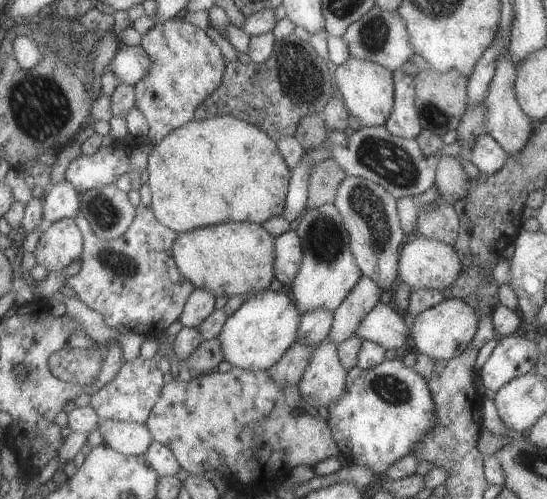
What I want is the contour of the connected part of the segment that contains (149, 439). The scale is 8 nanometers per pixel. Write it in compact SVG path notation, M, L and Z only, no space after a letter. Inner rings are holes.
M102 418L99 432L104 437L104 443L129 456L145 455L154 442L153 433L146 423Z

